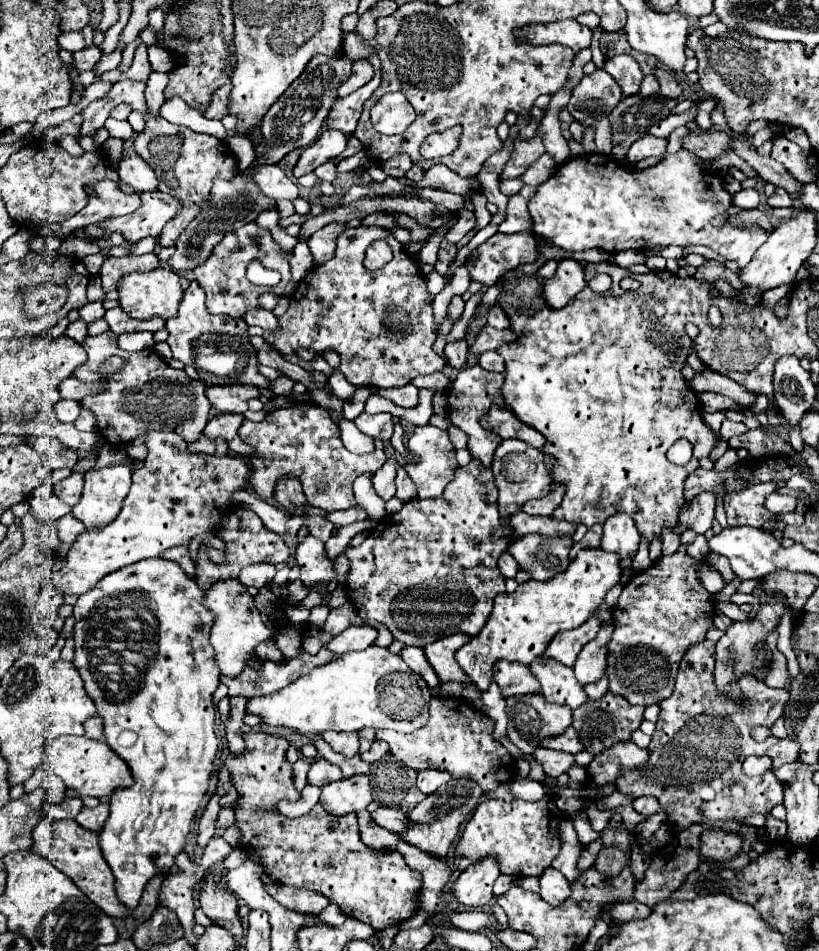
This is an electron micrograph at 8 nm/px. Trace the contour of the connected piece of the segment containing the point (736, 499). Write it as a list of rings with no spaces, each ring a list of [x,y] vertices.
[[[758,483],[744,487],[742,491],[728,493],[724,497],[728,525],[764,527],[772,517],[772,513],[764,507],[764,501],[772,491],[776,491],[776,483]]]

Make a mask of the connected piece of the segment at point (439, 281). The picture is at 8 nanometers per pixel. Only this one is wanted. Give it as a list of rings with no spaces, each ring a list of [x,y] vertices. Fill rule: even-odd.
[[[432,272],[426,275],[428,291],[431,295],[431,301],[445,287],[444,277],[438,272]]]

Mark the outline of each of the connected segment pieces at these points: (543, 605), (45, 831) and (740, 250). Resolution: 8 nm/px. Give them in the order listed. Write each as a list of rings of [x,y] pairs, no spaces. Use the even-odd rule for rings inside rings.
[[[592,525],[588,533],[572,545],[570,567],[562,575],[554,575],[554,579],[542,581],[526,581],[520,583],[514,593],[500,593],[494,597],[494,611],[484,625],[484,631],[474,635],[468,645],[456,651],[456,661],[468,673],[470,681],[480,689],[488,689],[492,683],[492,665],[500,659],[520,661],[530,665],[534,657],[544,655],[550,639],[564,631],[580,627],[604,601],[604,595],[612,585],[620,581],[622,569],[618,555],[610,555],[602,549],[588,549],[600,547],[602,539],[602,525]],[[586,549],[586,551],[580,551]],[[578,551],[578,555],[576,555]],[[518,631],[518,633],[516,633]]]
[[[42,819],[32,831],[32,841],[34,841],[32,851],[46,857],[58,871],[68,875],[82,889],[82,893],[88,895],[90,901],[94,901],[106,915],[110,915],[110,917],[134,917],[134,919],[146,921],[154,913],[154,909],[158,907],[158,891],[160,891],[160,885],[166,879],[166,875],[160,873],[154,879],[150,879],[150,883],[146,883],[138,907],[134,907],[134,909],[126,907],[120,899],[116,899],[114,875],[112,875],[112,869],[108,867],[108,863],[102,857],[98,837],[100,837],[98,833],[86,831],[74,819],[60,819],[60,821]]]
[[[684,147],[678,153],[664,153],[660,163],[638,171],[628,171],[610,155],[596,153],[572,157],[570,161],[562,163],[548,181],[538,185],[536,195],[528,201],[528,209],[534,221],[534,235],[566,251],[600,249],[606,253],[620,253],[628,249],[644,251],[668,245],[706,245],[724,259],[734,261],[738,267],[746,267],[756,249],[770,237],[770,233],[758,225],[730,225],[728,209],[732,207],[734,195],[724,189],[720,175],[708,171],[704,163],[704,159],[698,159],[698,155],[686,151]],[[718,215],[726,219],[722,227],[712,225],[712,219]]]

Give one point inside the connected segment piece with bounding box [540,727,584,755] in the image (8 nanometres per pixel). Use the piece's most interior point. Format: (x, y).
(568, 741)

